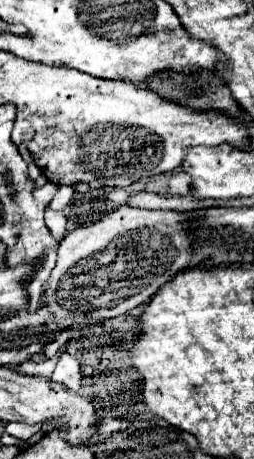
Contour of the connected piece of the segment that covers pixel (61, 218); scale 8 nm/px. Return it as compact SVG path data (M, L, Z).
M46 207L44 220L50 232L57 240L62 239L66 234L67 219L62 212L54 211L50 207Z

